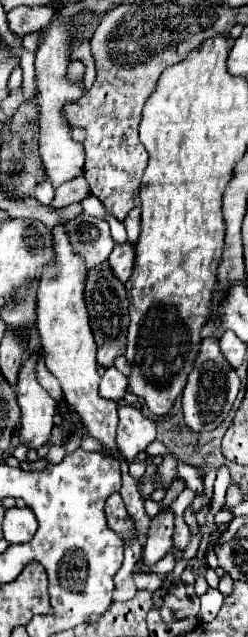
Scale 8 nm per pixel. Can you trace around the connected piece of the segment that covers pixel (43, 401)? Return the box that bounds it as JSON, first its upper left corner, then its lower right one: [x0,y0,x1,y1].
[17,352,57,448]

